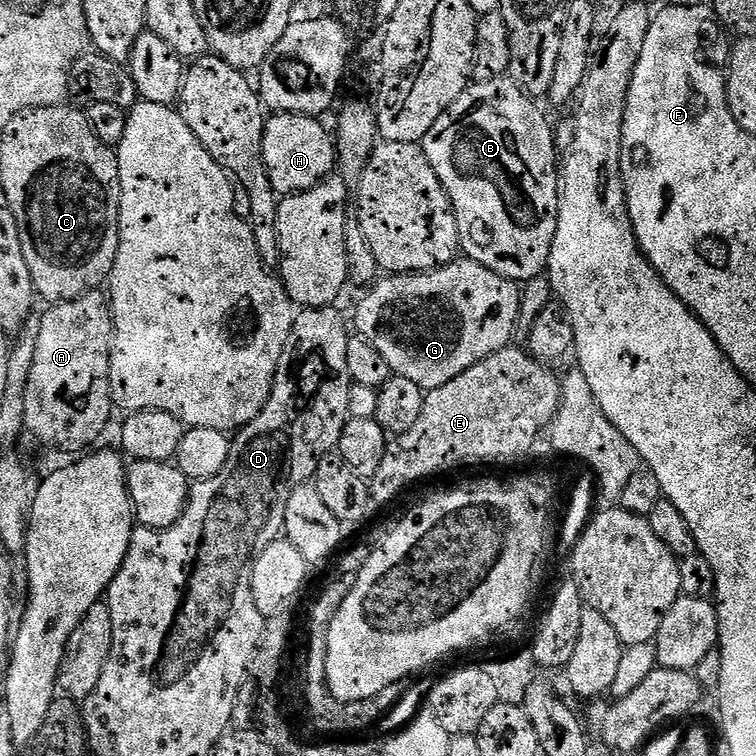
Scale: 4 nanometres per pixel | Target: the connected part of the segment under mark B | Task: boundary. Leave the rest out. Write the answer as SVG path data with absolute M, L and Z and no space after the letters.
M508 76L472 82L469 83L468 89L449 106L448 110L441 114L438 122L434 122L434 126L430 126L430 130L424 135L422 141L426 158L430 162L434 174L438 174L438 182L442 182L442 186L448 195L448 201L452 204L452 213L456 219L458 234L460 235L460 252L467 259L494 270L508 280L517 282L527 282L534 279L535 276L545 275L550 250L554 242L554 234L556 233L556 219L560 213L560 174L558 171L558 152L556 156L556 140L552 137L552 128L548 125L547 118L540 113L540 108L536 104L539 103L528 93L523 92Z

